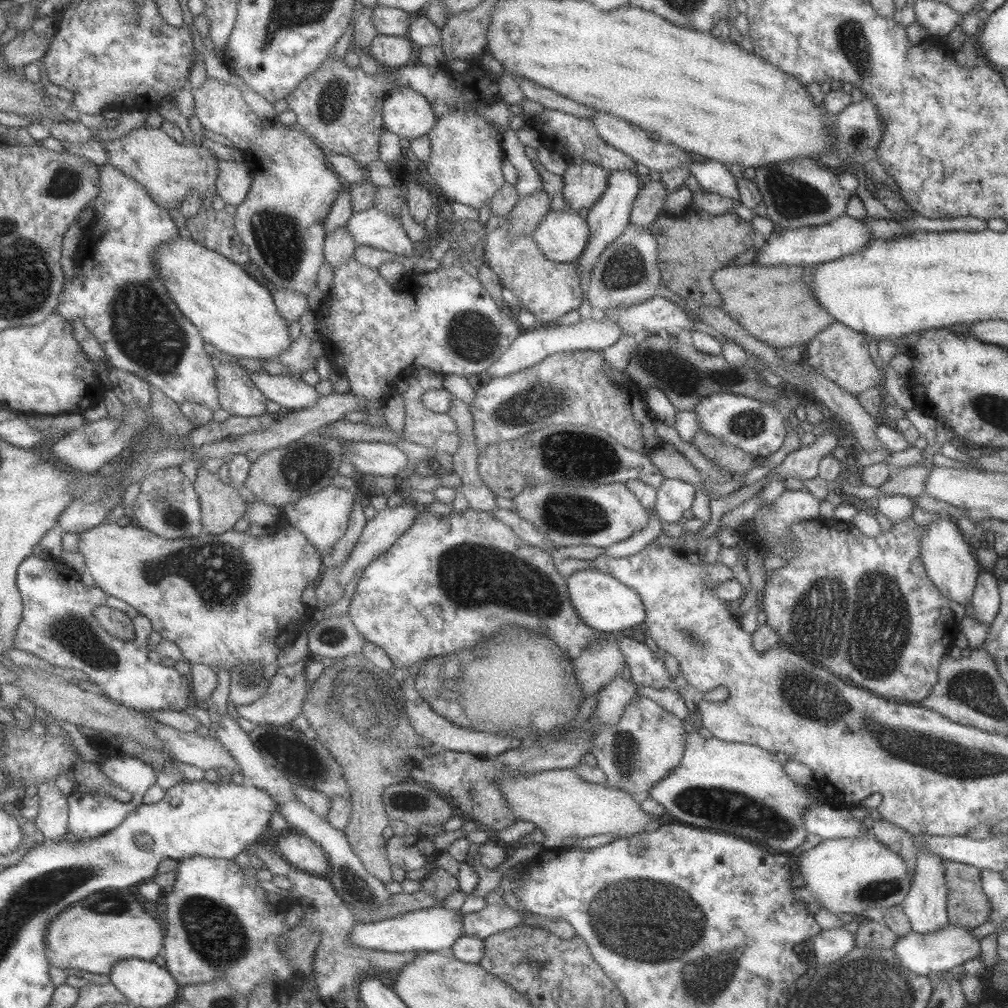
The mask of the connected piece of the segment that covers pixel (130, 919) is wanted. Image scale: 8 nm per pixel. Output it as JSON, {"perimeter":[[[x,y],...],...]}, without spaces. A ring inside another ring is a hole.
{"perimeter":[[[107,889],[97,894],[69,905],[59,913],[54,921],[48,924],[48,950],[53,952],[50,961],[52,966],[65,969],[67,971],[79,969],[99,975],[109,975],[113,965],[126,958],[142,958],[143,960],[153,961],[157,954],[163,954],[165,944],[165,934],[161,924],[155,920],[154,913],[135,889]]]}

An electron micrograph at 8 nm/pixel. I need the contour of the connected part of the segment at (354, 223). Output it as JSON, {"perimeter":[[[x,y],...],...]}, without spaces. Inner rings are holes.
{"perimeter":[[[373,207],[353,213],[346,229],[352,232],[355,242],[359,245],[388,250],[399,257],[416,254],[416,244],[409,241],[399,216],[387,214],[384,210]]]}

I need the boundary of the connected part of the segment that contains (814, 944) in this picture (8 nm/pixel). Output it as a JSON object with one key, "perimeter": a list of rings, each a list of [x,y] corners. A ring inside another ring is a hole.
{"perimeter":[[[842,928],[823,930],[805,942],[821,966],[830,965],[854,948],[854,933]]]}

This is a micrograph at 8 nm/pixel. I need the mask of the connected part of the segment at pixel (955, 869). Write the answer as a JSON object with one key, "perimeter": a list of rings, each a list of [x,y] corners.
{"perimeter":[[[942,860],[948,924],[973,929],[988,920],[989,901],[981,891],[980,869]]]}

